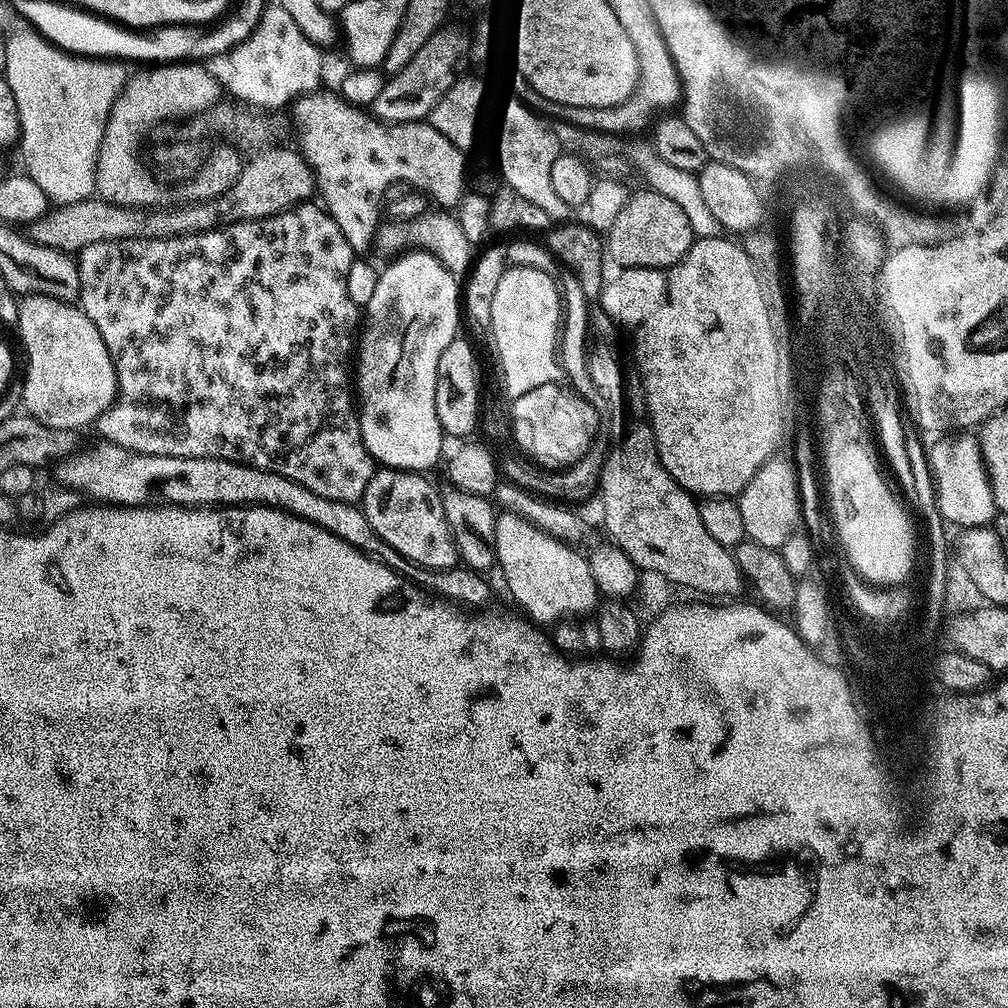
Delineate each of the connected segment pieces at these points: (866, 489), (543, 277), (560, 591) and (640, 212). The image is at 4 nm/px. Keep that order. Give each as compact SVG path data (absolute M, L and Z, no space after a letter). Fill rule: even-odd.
M856 438L850 450L836 448L833 455L828 460L826 504L832 507L830 520L836 523L836 536L848 555L847 563L869 585L900 586L904 579L913 575L908 569L912 541L908 521L884 488L890 480L880 469L882 460L877 449Z
M505 267L502 278L498 278L498 290L494 290L494 302L490 302L490 318L490 333L504 371L502 388L509 397L561 379L558 337L562 332L562 292L550 274L533 268Z
M507 510L497 515L494 538L496 539L496 564L504 575L504 584L508 587L509 594L516 599L515 607L537 625L552 626L557 620L576 618L581 615L579 612L591 613L597 607L598 589L594 582L594 574L590 574L588 557L583 551L576 552L580 550L542 531L524 516L519 516L517 512Z
M651 190L633 191L622 214L606 233L606 252L625 268L672 268L690 250L694 239L686 213L673 199Z

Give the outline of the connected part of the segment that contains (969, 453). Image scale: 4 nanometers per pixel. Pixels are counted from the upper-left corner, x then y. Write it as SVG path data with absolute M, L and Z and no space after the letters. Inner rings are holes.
M952 434L937 440L940 441L929 447L928 457L943 519L951 525L958 525L958 528L989 525L997 511L979 439L972 434Z

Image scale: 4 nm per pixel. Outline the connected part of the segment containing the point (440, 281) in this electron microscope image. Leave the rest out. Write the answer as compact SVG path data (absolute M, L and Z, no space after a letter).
M408 250L403 254L397 255L396 260L388 269L383 269L378 278L378 287L375 288L370 302L366 305L365 314L362 316L362 331L358 336L358 355L354 360L354 388L358 393L358 415L360 417L360 429L362 430L362 442L366 450L372 455L377 465L386 468L402 468L405 472L427 473L427 468L432 468L440 460L440 451L444 448L446 433L438 422L438 410L434 406L434 394L436 393L436 371L438 370L438 358L442 358L442 350L450 346L450 342L457 339L458 332L456 327L462 320L462 288L458 283L457 277L453 276L446 266L429 252L419 250Z

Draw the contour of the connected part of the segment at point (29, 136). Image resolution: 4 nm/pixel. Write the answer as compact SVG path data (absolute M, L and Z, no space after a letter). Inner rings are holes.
M23 27L6 35L6 70L2 73L18 106L20 119L18 149L20 148L20 156L24 159L23 171L31 180L38 182L38 186L42 186L49 201L69 204L87 200L96 190L96 163L104 127L110 110L130 75L129 69L124 69L125 65L116 58L91 56L70 58L69 55L56 50L50 41L33 27Z

